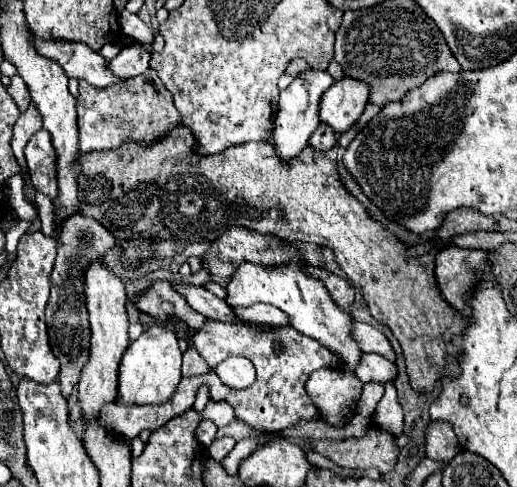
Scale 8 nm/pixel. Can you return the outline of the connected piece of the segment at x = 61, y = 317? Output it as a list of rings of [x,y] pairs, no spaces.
[[[72,214],[62,220],[62,232],[58,236],[58,256],[54,262],[54,270],[50,276],[50,298],[46,306],[46,326],[50,336],[50,346],[54,356],[60,360],[60,386],[62,394],[68,398],[74,384],[80,380],[82,366],[88,360],[90,350],[90,322],[86,310],[86,294],[84,294],[84,272],[92,260],[92,254],[100,254],[100,260],[112,250],[116,244],[114,234],[98,224],[94,218],[84,214]]]

